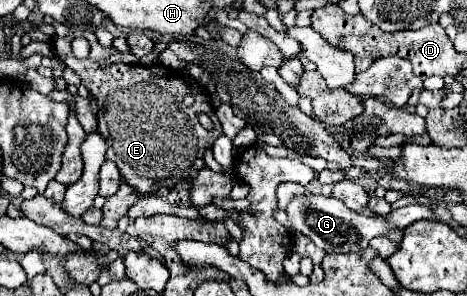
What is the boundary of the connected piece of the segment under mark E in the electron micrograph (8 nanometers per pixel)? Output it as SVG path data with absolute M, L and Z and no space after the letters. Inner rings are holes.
M83 31L79 33L69 33L67 37L55 37L52 41L53 51L67 67L71 67L79 79L83 81L83 85L89 89L89 93L97 99L99 105L99 131L101 135L105 135L107 139L107 159L111 159L119 171L121 177L133 185L141 195L149 195L151 191L159 189L159 187L173 187L177 183L183 183L187 177L193 177L201 167L205 167L203 163L203 151L207 147L211 147L211 143L221 135L221 125L219 119L215 115L215 109L209 105L207 95L203 93L201 97L201 87L195 85L191 79L179 77L173 69L167 69L163 65L153 65L153 67L143 67L143 65L123 65L123 63L115 63L115 65L97 65L91 63L91 59L85 61L77 61L69 51L71 51L71 41L83 35ZM185 95L195 95L195 105L187 107L183 103ZM205 111L211 119L213 119L213 129L207 131L201 127L201 123L197 121L197 113Z

